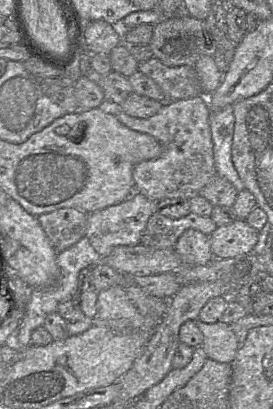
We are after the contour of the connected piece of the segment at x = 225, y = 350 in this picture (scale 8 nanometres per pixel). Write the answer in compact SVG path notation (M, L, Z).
M196 320L202 333L201 347L207 358L221 363L231 363L239 348L239 342L230 324L221 320L215 323L204 323Z

